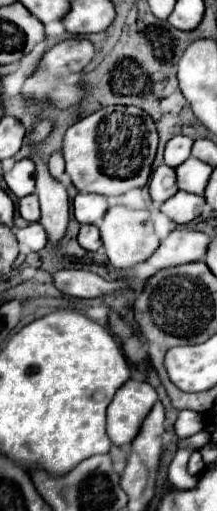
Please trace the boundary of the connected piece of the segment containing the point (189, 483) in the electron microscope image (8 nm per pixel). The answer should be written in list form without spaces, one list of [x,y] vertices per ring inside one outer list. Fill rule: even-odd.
[[[181,447],[169,465],[169,481],[179,491],[191,489],[197,485],[197,477],[187,471],[187,461],[189,461],[191,451],[193,451],[191,447]]]

